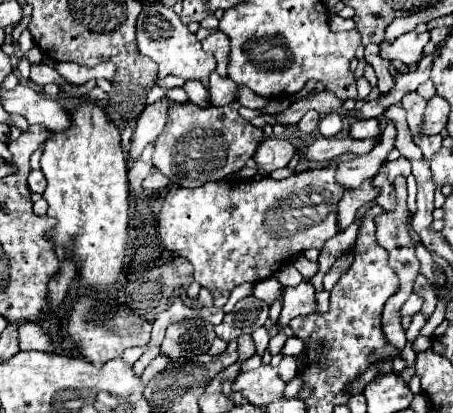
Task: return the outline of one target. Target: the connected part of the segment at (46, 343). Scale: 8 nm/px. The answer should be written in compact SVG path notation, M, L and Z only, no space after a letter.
M18 324L18 342L20 342L20 350L42 350L42 352L52 352L54 346L48 338L48 334L44 332L44 328L40 324Z

